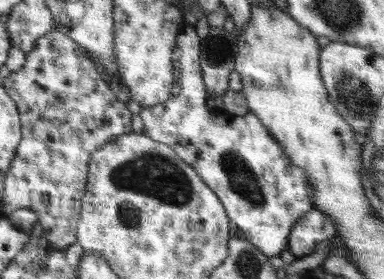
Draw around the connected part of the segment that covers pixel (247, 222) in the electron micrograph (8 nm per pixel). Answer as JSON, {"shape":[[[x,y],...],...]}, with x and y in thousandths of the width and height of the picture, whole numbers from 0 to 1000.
{"shape":[[[479,93],[458,136],[456,168],[469,183],[469,204],[458,211],[469,226],[469,333],[414,376],[370,387],[359,412],[375,444],[372,477],[398,505],[438,520],[474,577],[505,606],[531,659],[576,713],[599,792],[635,832],[635,860],[656,871],[701,925],[729,918],[737,900],[750,900],[760,806],[781,778],[792,778],[792,763],[820,742],[813,720],[818,703],[813,663],[799,649],[789,609],[771,602],[742,563],[740,541],[727,534],[706,480],[698,480],[661,405],[646,401],[633,419],[609,416],[604,427],[596,412],[568,419],[563,398],[542,387],[536,305],[521,247],[523,140],[510,122],[505,93]]]}

